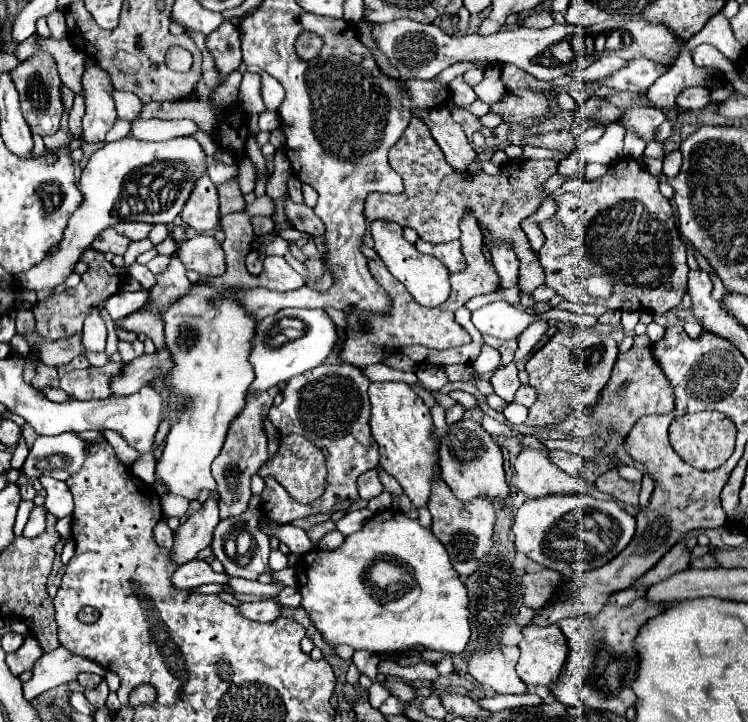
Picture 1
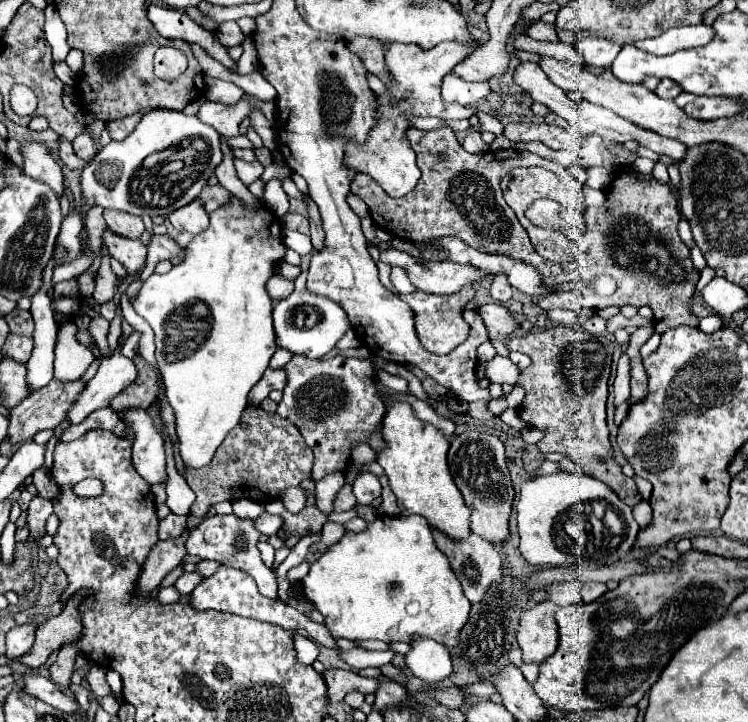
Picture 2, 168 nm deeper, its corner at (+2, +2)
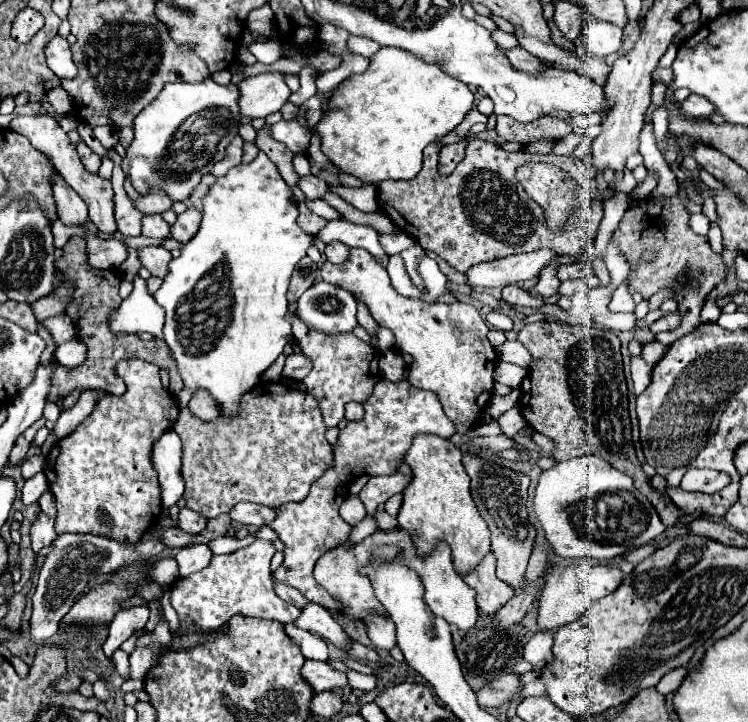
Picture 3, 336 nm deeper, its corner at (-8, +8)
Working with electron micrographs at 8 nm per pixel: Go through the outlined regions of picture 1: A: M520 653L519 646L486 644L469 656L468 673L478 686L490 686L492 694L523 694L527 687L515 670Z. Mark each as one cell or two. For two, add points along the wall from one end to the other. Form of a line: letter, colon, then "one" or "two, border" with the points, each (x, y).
A: one

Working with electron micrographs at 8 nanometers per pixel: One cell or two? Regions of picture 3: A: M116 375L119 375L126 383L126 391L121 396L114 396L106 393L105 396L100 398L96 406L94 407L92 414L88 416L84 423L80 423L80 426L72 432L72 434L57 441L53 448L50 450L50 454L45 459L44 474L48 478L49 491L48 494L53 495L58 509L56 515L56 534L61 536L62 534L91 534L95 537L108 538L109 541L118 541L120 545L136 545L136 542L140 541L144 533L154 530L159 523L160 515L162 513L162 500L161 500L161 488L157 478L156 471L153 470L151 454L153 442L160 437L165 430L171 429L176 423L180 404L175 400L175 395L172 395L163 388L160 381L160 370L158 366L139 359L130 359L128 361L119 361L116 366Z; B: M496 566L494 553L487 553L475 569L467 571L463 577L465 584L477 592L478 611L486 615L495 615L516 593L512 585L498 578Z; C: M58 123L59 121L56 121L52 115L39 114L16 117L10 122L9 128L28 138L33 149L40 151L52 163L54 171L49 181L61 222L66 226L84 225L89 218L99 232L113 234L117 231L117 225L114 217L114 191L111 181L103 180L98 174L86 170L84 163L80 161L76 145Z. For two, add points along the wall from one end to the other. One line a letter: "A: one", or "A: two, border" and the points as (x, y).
A: one
B: one
C: two, border (54, 171), (83, 200), (89, 217)

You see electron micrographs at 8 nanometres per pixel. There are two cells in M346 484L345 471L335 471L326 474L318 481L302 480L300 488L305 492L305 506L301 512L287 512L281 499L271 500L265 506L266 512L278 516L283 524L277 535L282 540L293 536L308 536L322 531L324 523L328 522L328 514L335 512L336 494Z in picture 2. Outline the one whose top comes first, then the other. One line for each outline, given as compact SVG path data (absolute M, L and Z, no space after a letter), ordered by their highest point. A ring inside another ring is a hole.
M335 471L326 474L324 478L316 481L316 505L324 514L335 512L334 501L336 494L346 484L345 471Z
M302 480L302 491L305 492L305 506L301 512L287 512L281 499L271 500L265 506L266 512L278 516L283 524L277 535L282 540L288 540L293 536L308 536L322 531L324 523L328 522L328 514L324 514L316 505L316 481Z

